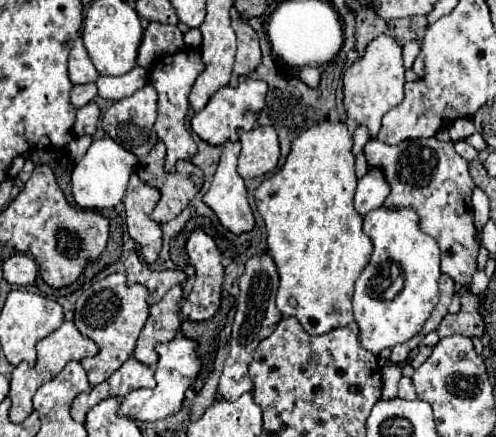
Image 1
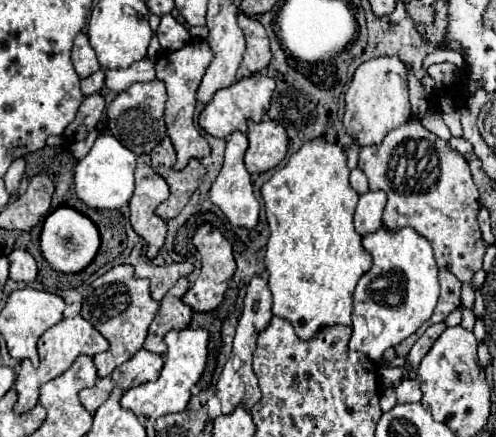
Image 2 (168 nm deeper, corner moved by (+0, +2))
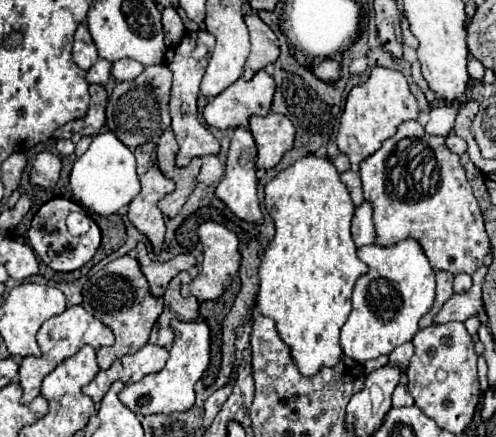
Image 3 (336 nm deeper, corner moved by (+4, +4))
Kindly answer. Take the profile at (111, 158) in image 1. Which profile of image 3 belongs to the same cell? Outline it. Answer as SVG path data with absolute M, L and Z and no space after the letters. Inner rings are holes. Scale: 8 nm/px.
M102 132L94 136L90 148L76 160L72 168L70 188L72 200L88 212L94 212L98 216L110 216L118 212L120 208L128 206L130 200L140 192L134 154L112 132Z

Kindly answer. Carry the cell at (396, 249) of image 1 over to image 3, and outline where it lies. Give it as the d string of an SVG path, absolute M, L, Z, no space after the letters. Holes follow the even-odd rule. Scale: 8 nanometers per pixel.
M414 238L400 240L392 246L378 246L378 244L362 246L358 248L358 258L368 266L368 272L356 280L352 292L352 312L340 330L340 346L346 356L364 364L382 354L390 354L396 346L414 338L414 334L418 332L420 318L432 308L436 296L436 284L434 284L434 270L428 264L428 258L420 242Z

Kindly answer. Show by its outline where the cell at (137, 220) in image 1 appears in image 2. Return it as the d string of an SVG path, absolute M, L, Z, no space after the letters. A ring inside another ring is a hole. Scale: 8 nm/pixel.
M138 156L136 164L136 190L130 200L130 222L138 236L148 244L148 258L156 258L158 250L164 246L166 222L154 214L154 210L168 198L170 190L166 180L156 174L150 166L150 156Z

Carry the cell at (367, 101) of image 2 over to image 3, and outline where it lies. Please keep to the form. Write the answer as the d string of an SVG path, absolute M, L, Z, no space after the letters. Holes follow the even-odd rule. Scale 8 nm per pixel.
M384 66L372 68L366 82L356 84L344 104L344 112L340 118L340 132L338 132L338 148L350 158L350 164L356 168L360 160L368 158L372 152L380 148L380 144L392 136L404 120L414 120L418 116L418 104L408 88L408 82L400 70L390 70Z

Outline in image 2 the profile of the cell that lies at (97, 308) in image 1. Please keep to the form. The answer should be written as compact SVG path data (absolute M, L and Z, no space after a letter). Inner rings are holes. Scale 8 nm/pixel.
M120 264L108 270L104 276L96 278L84 290L82 316L110 342L110 350L96 354L94 364L98 368L98 376L108 376L114 368L130 360L142 346L148 334L148 326L158 314L160 304L150 296L150 284L146 278L134 278L134 270L130 264Z

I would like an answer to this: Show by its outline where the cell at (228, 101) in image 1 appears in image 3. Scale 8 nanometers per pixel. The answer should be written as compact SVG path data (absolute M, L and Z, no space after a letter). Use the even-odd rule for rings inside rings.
M264 70L256 72L252 80L236 80L232 86L228 86L224 92L220 92L218 96L214 96L212 100L208 100L206 108L204 108L204 120L208 126L212 128L220 128L220 130L226 130L226 128L238 128L238 126L244 126L248 128L248 118L252 114L256 116L266 116L270 112L270 104L272 104L272 94L274 94L274 80L272 76L268 76Z

